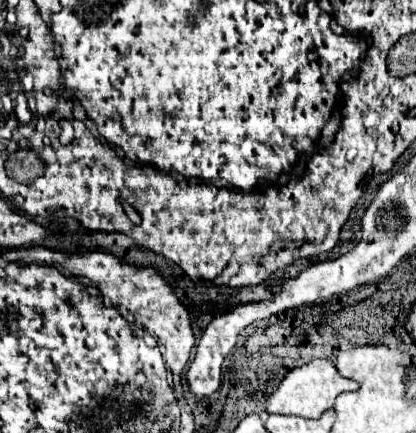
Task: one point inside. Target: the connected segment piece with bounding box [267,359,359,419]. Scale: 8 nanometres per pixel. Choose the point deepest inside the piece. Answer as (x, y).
(307, 391)

